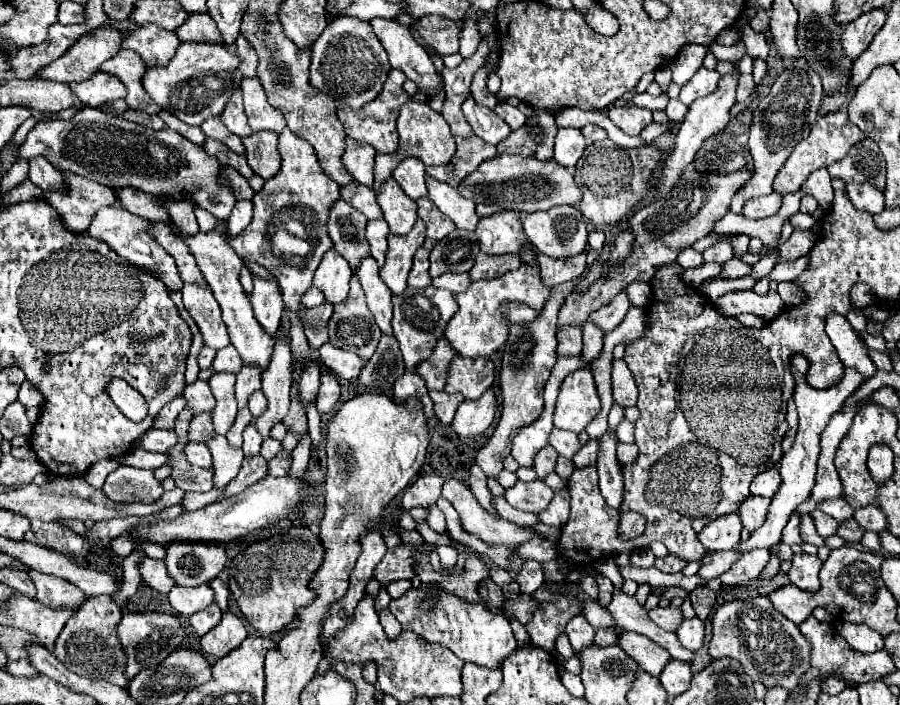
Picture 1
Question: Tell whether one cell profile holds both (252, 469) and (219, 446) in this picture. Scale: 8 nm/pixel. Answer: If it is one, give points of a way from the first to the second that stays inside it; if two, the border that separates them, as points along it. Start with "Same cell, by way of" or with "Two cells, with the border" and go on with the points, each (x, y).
Two cells, with the border (225, 489), (226, 485), (229, 484), (229, 482), (231, 482), (231, 480), (239, 473), (239, 470), (243, 465), (244, 459)

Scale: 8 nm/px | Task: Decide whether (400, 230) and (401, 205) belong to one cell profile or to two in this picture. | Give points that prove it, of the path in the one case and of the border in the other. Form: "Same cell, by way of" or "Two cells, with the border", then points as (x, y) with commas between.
Same cell, by way of (396, 218)

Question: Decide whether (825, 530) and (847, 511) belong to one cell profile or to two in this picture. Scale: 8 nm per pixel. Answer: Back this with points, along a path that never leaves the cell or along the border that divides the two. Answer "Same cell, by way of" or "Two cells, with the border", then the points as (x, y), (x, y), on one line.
Two cells, with the border (819, 509), (825, 512), (826, 515), (832, 516), (835, 520), (838, 520), (840, 523)

